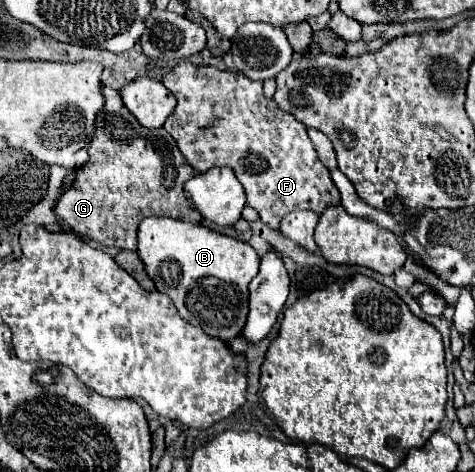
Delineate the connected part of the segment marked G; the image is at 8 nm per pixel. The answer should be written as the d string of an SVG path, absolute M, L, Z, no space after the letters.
M104 86L106 106L102 114L98 114L96 132L90 144L90 160L76 170L76 180L68 192L64 192L56 204L56 214L82 238L94 240L102 246L116 246L120 250L138 250L138 224L148 216L170 216L186 222L198 224L202 216L190 206L184 184L194 176L194 168L180 154L174 138L166 134L164 128L144 128L132 114L128 114L122 104L120 92Z

